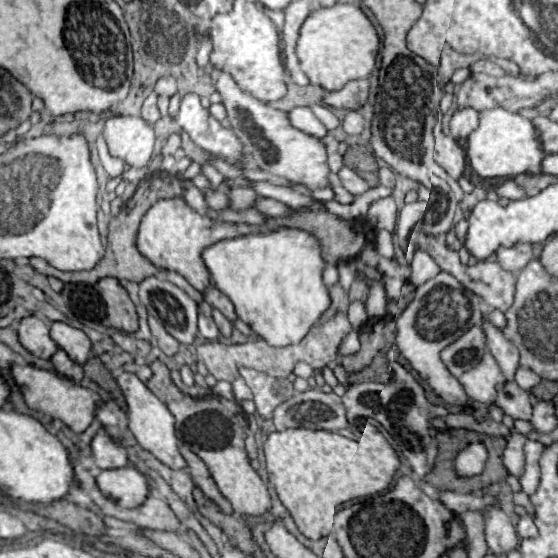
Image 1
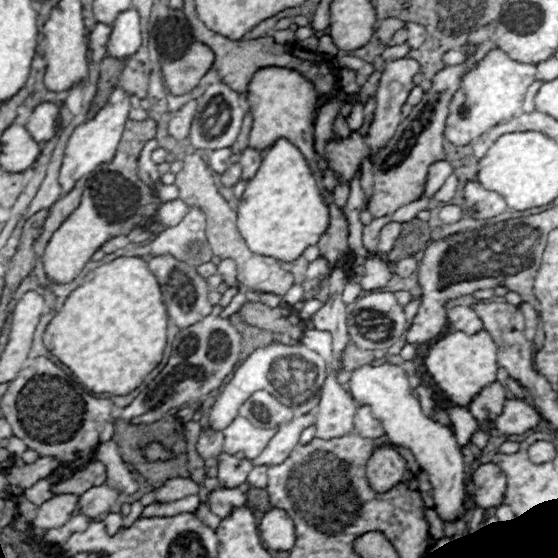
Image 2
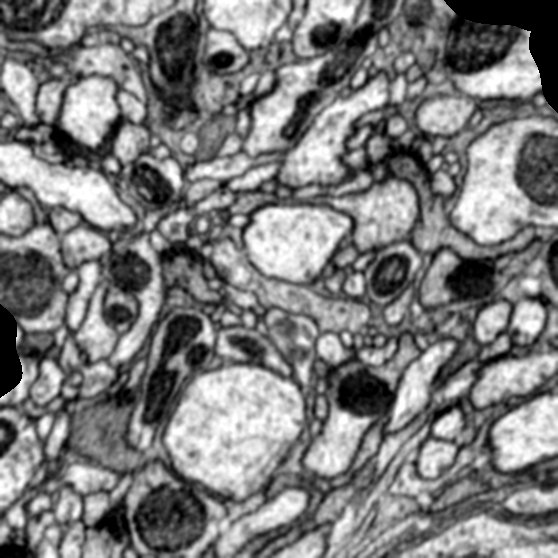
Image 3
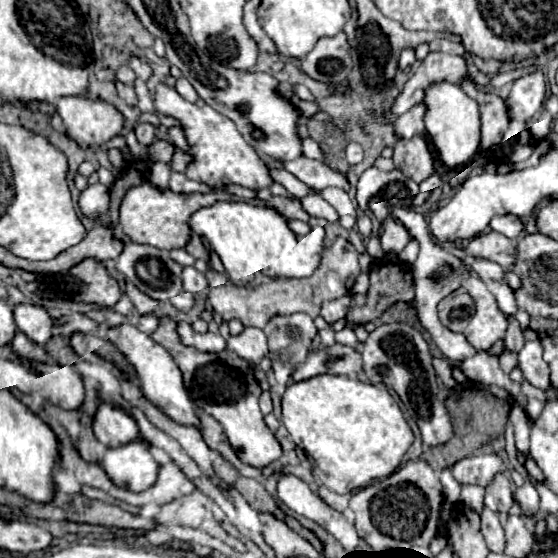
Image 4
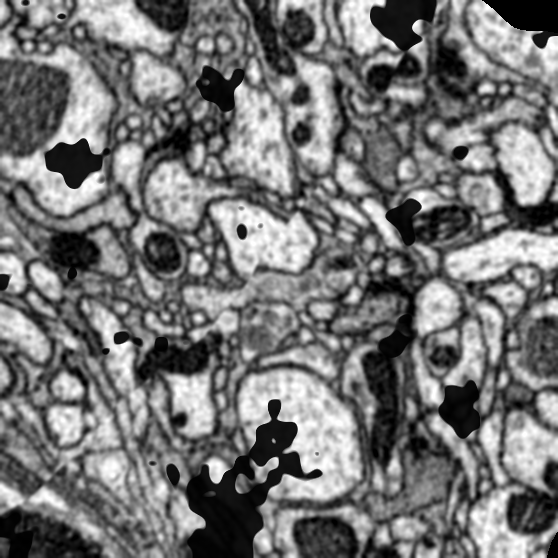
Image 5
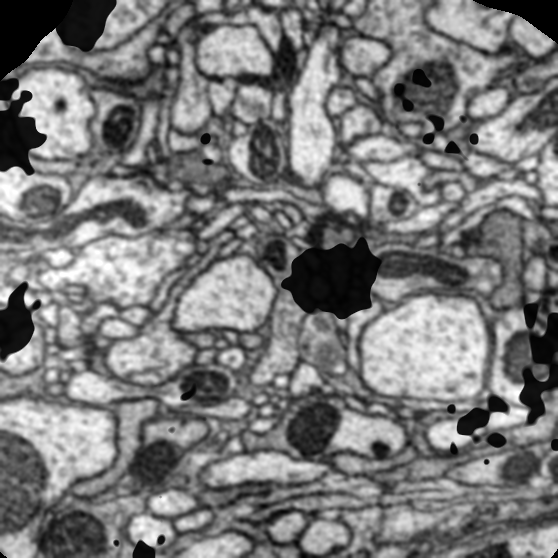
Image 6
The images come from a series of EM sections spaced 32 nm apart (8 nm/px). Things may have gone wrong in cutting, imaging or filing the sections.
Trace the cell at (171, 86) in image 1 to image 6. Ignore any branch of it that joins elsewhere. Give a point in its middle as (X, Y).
(18, 274)

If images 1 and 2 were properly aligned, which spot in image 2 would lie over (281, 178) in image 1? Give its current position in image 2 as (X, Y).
(372, 180)

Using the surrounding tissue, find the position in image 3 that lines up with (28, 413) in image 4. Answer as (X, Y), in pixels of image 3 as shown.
(522, 409)

